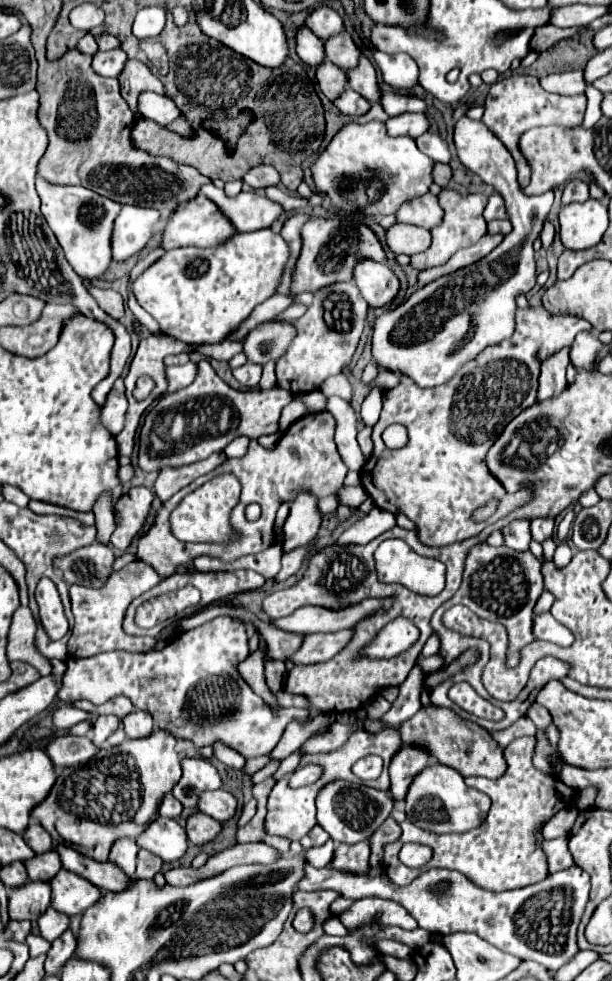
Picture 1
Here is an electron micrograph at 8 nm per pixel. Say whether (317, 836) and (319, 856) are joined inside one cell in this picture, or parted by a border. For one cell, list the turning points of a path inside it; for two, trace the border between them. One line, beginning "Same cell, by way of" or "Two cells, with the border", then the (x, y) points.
Two cells, with the border (304, 850), (322, 846), (324, 845), (324, 843), (326, 843), (326, 841), (328, 841), (328, 839), (331, 838)

